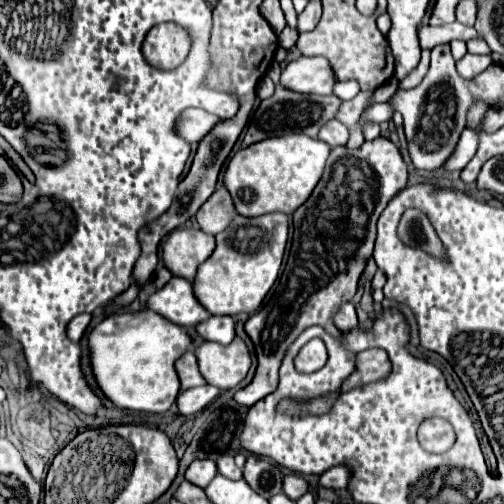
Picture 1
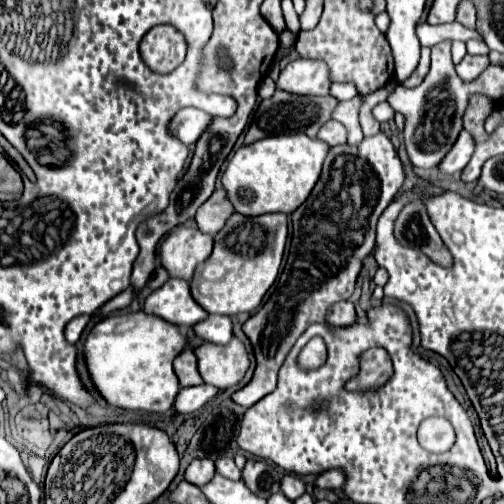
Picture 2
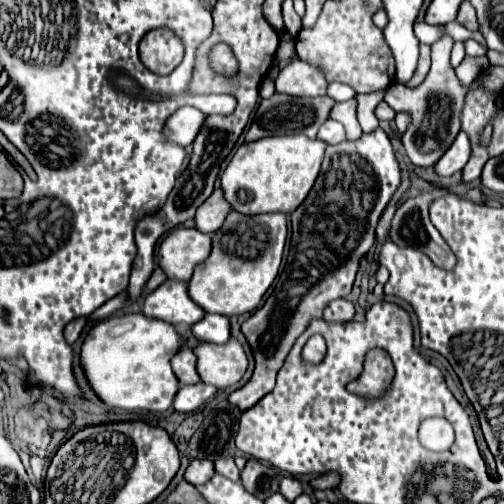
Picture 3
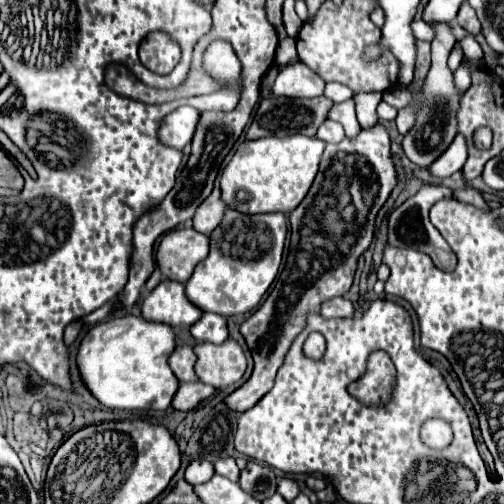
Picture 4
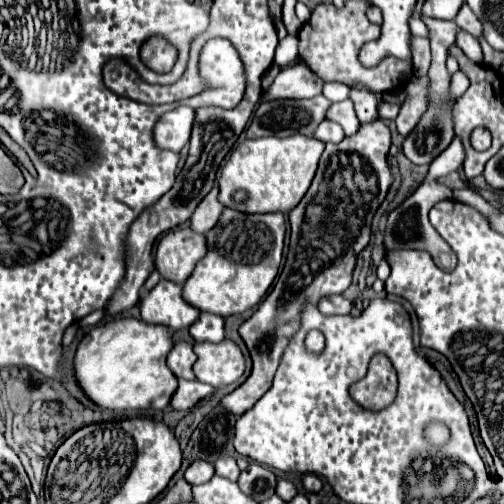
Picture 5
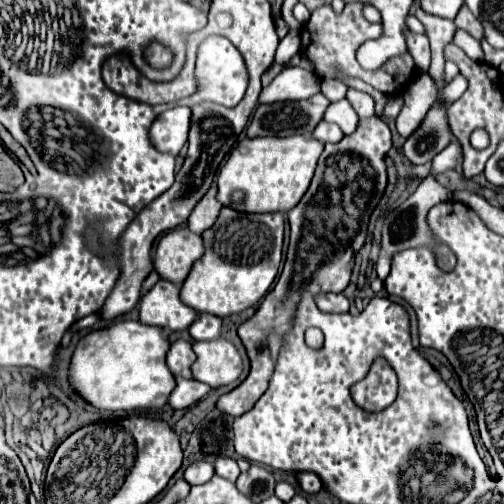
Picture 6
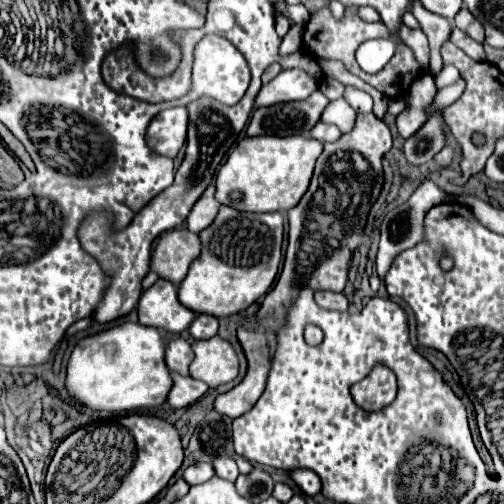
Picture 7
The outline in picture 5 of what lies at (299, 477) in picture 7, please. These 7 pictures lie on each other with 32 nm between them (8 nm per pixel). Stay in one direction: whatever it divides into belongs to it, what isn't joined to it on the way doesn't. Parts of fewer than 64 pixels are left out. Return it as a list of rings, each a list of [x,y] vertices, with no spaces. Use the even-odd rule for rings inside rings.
[[[304,474],[302,484],[308,492],[320,492],[322,490],[322,480],[316,474]]]

